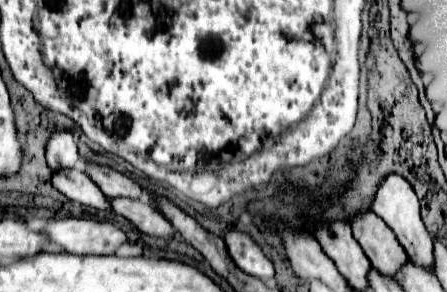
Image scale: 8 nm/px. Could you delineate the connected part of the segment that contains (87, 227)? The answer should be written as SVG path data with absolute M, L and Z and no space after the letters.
M83 218L51 220L43 232L47 232L51 242L61 244L71 254L115 254L127 242L125 232L111 222Z

